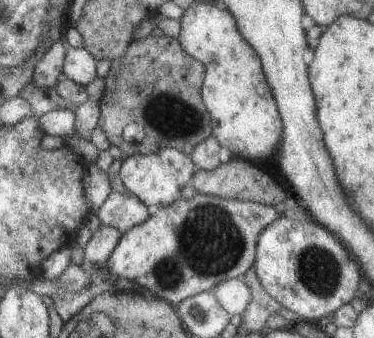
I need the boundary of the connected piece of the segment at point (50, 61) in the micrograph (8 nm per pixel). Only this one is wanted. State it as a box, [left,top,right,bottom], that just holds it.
[33,39,68,87]

